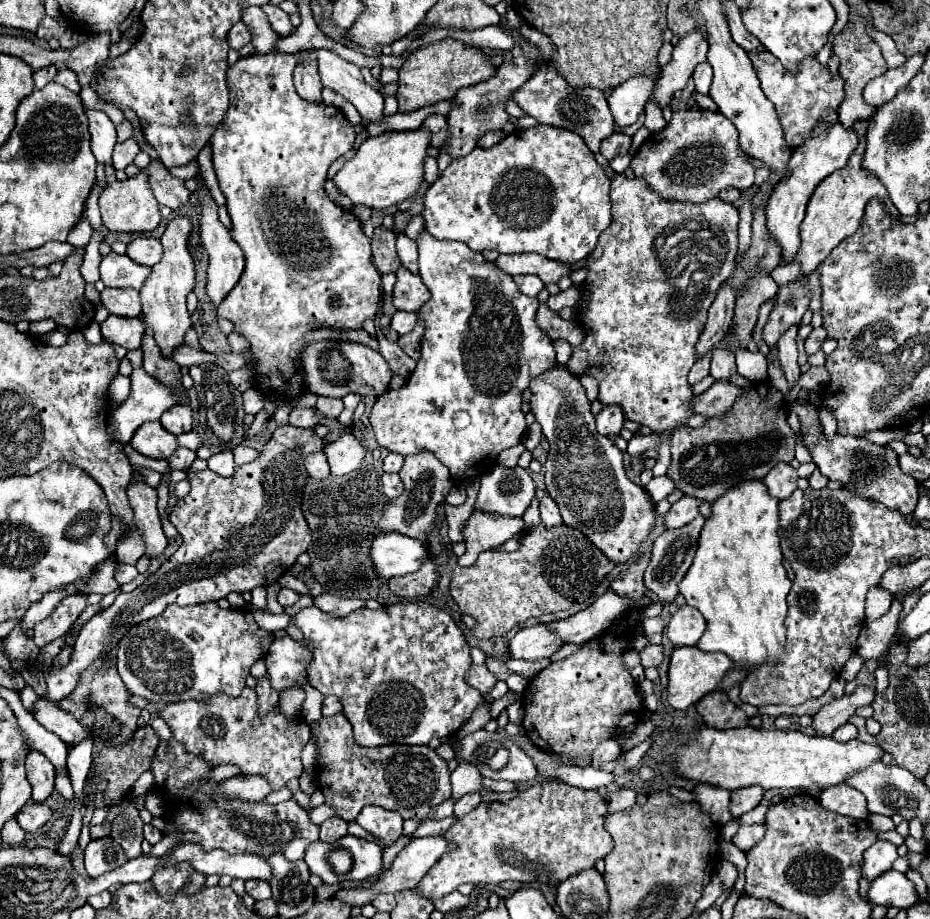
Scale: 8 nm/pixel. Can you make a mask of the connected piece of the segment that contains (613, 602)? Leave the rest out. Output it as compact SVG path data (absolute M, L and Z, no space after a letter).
M607 591L605 595L597 597L595 603L591 603L587 609L561 619L551 621L547 627L563 639L563 643L585 643L599 633L603 633L611 621L619 619L629 611L629 599L623 599L621 595L615 595L613 591Z

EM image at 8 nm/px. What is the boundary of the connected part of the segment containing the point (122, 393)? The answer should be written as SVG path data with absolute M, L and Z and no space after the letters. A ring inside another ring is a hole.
M115 375L111 385L109 385L109 395L117 403L123 403L129 397L129 391L131 391L131 379L125 377L125 375Z

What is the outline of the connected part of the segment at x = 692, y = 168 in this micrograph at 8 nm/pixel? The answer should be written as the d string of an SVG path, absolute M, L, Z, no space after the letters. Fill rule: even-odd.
M687 109L681 113L673 113L671 123L661 131L651 135L637 155L631 161L631 169L637 179L643 179L657 195L667 201L681 201L681 203L705 203L715 199L721 189L735 187L735 189L749 189L755 183L755 167L749 161L751 157L739 147L737 143L737 129L735 125L719 111L701 111L701 109Z

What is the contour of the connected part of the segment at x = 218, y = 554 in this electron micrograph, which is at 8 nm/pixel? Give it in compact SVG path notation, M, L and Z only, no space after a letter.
M293 425L277 427L271 439L263 445L259 457L253 463L235 467L235 473L231 477L221 477L213 473L211 469L205 471L193 471L185 469L187 481L191 483L191 491L177 501L173 507L169 521L177 527L181 535L179 549L163 563L163 567L151 575L141 587L137 587L133 593L119 593L115 603L107 607L105 611L91 617L73 647L71 661L65 667L49 669L47 671L47 699L61 701L77 687L81 673L93 665L93 661L109 655L111 649L117 649L123 635L137 623L157 617L165 611L167 605L197 605L197 603L209 603L219 601L227 597L231 591L243 593L251 591L257 585L269 585L275 583L287 569L295 563L295 559L307 551L311 543L311 529L303 517L301 511L301 495L307 479L307 471L302 464L301 457L307 457L311 453L321 451L323 441L313 433L313 429L301 429Z

